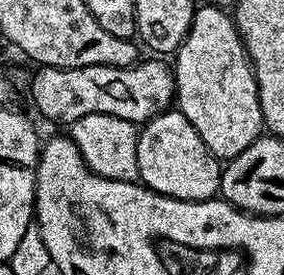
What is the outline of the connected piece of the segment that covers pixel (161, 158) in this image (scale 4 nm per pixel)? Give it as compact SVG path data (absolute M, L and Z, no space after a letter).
M177 109L160 113L141 124L136 145L136 165L138 166L138 179L145 186L173 199L212 199L219 194L222 186L223 164L210 152L208 145L200 141L200 133L192 129L192 121L188 121L188 117L184 117Z

